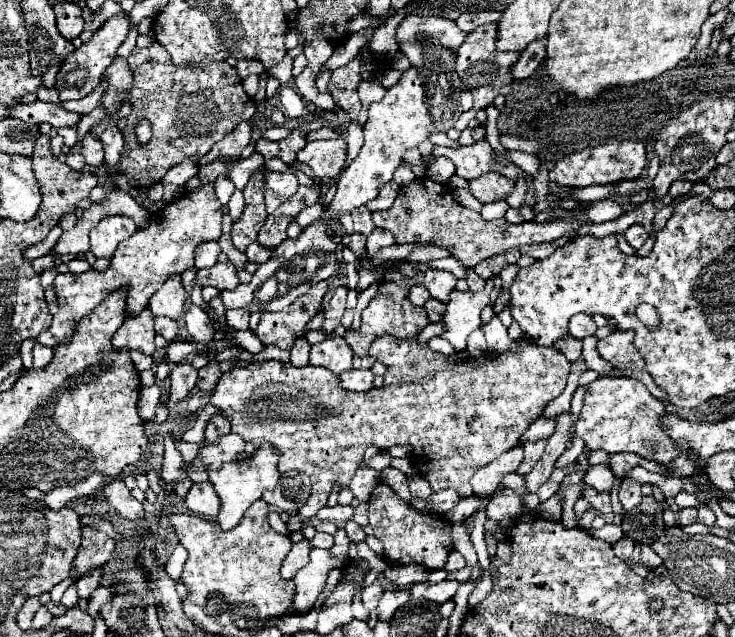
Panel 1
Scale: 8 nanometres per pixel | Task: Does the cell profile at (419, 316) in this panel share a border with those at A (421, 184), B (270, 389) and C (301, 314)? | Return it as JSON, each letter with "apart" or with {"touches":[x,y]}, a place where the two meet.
{"A":"apart","B":{"touches":[390,336]},"C":"apart"}

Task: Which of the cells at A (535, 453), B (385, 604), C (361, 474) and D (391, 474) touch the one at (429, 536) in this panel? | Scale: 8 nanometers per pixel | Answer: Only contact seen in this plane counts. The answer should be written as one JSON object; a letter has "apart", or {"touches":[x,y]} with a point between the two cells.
{"A":"apart","B":"apart","C":{"touches":[371,491]},"D":{"touches":[395,491]}}

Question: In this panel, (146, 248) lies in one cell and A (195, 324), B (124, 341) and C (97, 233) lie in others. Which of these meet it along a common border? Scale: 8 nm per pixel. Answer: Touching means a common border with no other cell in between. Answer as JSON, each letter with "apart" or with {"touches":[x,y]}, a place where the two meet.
{"A":"apart","B":{"touches":[138,313]},"C":{"touches":[122,241]}}

